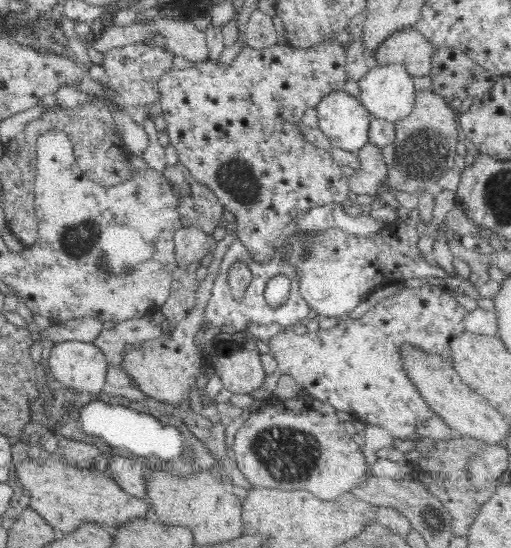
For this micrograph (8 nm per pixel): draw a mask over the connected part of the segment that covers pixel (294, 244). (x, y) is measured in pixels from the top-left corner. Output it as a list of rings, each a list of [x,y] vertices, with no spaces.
[[[398,219],[387,224],[378,232],[378,236],[372,238],[348,236],[342,230],[301,232],[289,227],[282,240],[288,247],[284,259],[295,264],[300,276],[299,293],[312,313],[317,317],[323,315],[342,318],[344,312],[353,311],[368,292],[386,282],[447,276],[438,266],[430,266],[422,259],[418,247],[419,238],[419,227]]]

